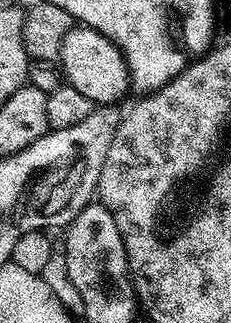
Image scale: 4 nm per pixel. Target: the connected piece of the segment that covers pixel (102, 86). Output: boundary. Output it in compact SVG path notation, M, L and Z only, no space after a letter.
M75 26L70 30L63 40L59 68L68 87L79 90L79 94L87 94L87 98L97 106L110 106L116 100L123 99L125 91L130 91L131 88L129 65L124 53L117 48L115 42L94 28Z

